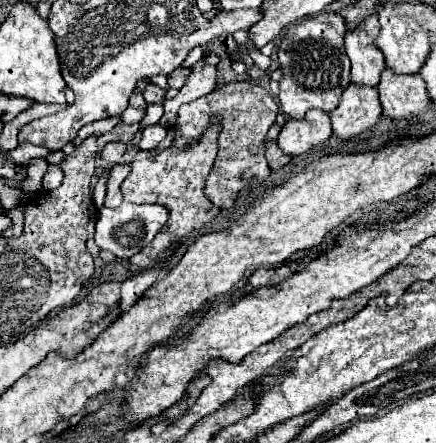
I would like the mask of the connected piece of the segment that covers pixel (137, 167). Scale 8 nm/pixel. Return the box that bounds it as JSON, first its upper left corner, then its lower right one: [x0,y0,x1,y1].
[122,130,220,270]

